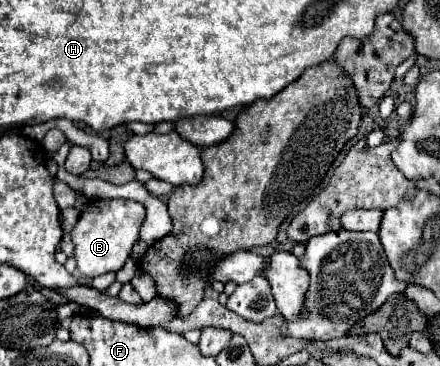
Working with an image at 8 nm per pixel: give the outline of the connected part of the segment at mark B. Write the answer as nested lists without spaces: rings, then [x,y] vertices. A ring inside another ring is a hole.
[[[90,199],[72,229],[74,259],[78,263],[78,273],[92,279],[108,271],[118,271],[130,257],[130,251],[138,239],[140,227],[144,223],[146,209],[138,201],[128,199]]]

